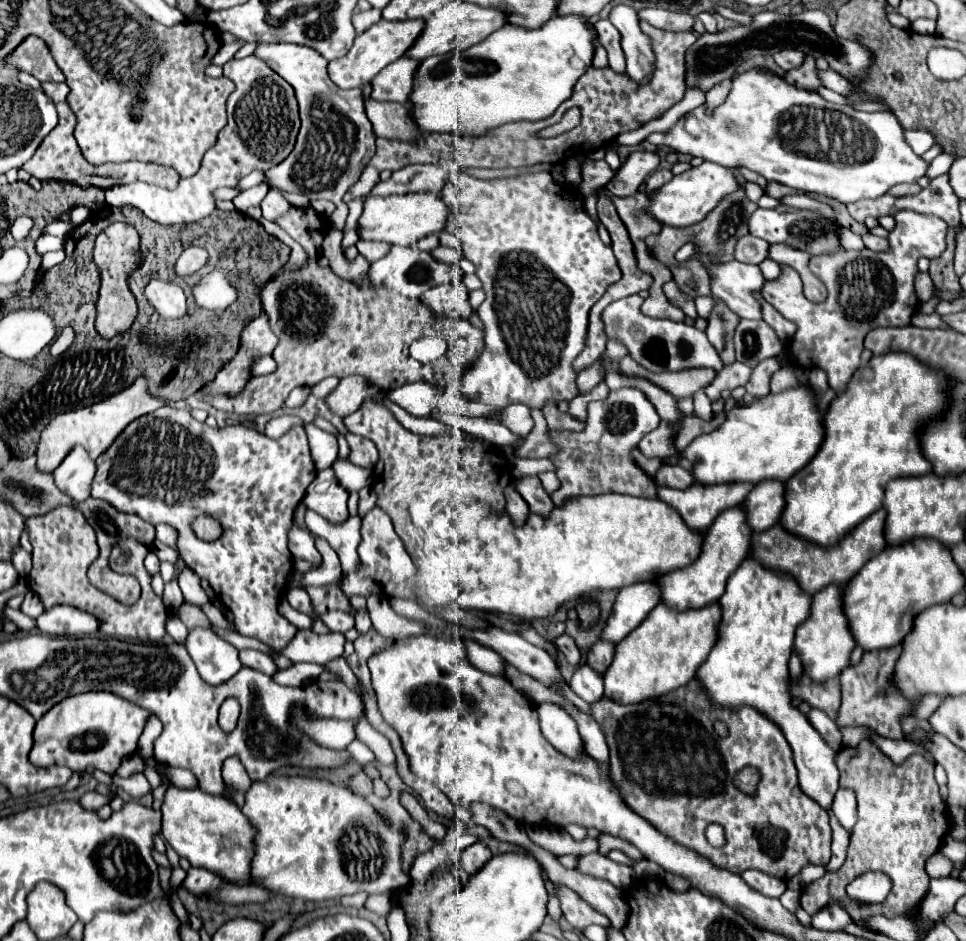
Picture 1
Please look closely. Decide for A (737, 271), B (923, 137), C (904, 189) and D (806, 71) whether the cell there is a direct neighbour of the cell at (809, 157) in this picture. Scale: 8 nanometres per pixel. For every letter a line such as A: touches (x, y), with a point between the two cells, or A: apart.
A: apart
B: touches (909, 146)
C: touches (900, 183)
D: touches (797, 86)

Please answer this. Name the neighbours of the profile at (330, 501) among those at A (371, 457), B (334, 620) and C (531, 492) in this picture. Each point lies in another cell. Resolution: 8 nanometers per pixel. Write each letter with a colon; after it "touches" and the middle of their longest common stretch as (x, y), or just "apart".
A: apart
B: apart
C: apart

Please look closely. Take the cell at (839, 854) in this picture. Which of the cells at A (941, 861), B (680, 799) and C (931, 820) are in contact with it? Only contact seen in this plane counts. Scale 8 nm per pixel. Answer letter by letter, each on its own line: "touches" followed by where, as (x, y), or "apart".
A: apart
B: touches (830, 839)
C: touches (845, 858)

